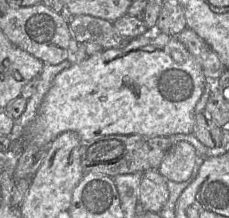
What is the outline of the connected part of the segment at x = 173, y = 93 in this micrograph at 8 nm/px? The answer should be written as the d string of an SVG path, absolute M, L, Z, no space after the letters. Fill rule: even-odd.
M162 32L154 38L143 34L123 48L104 49L60 72L18 144L22 150L28 143L48 146L65 131L76 132L82 143L112 134L192 134L195 106L207 80L200 64L177 37ZM174 50L181 53L182 62L172 58Z

